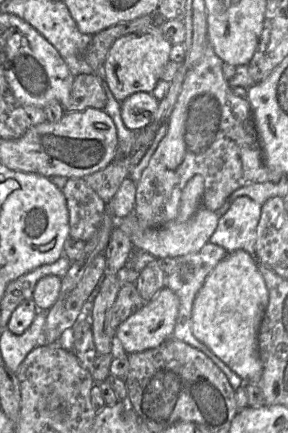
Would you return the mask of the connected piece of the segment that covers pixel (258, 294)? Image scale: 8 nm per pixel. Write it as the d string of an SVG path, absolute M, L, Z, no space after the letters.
M242 249L228 253L215 266L193 301L192 334L247 384L257 385L262 375L258 333L268 302L257 259Z

